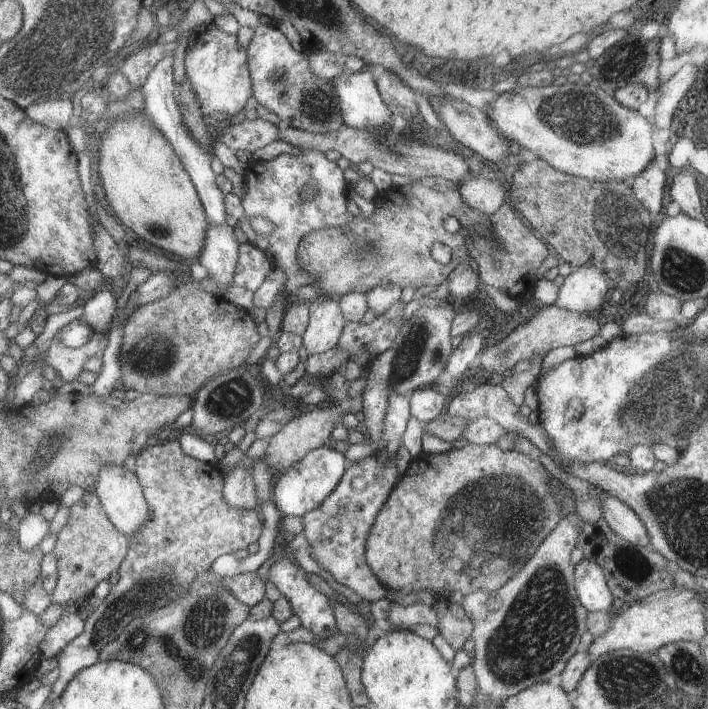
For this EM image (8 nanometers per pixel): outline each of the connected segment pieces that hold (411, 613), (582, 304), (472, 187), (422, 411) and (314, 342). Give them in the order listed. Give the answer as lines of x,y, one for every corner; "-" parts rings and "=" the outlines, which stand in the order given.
391,604
389,610
389,620
391,624
395,624
395,628
403,628
403,630
413,630
415,626
437,626
439,628
439,612
433,606
425,606
425,604
409,604
409,606
401,606
401,604
=
591,264
575,266
571,274
565,276
555,306
577,314
591,314
599,310
609,290
611,290
611,282
605,276
605,272
601,272
=
479,174
461,184
461,194
467,206
477,208
493,218
509,202
509,182
501,174
495,178
485,178
=
417,390
411,396
413,418
417,418
423,426
437,420
443,412
447,412
451,398
435,392
435,390
=
317,298
311,304
311,324
305,336
305,350
309,356
335,350
345,334
347,318
337,298

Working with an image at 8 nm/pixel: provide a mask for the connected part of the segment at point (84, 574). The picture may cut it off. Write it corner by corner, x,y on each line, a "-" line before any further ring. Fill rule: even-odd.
85,492
83,498
71,506
71,516
67,526
59,532
57,546
53,556
57,558
57,584
51,594
51,604
63,606
67,610
67,602
83,600
85,596
93,596
93,590
119,572
125,564
131,550
131,538
113,524
109,514
105,512
101,498
95,492
-
111,574
111,576
109,576

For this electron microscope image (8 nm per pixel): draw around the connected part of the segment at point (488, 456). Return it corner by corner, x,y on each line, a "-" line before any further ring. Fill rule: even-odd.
467,444
461,450
449,450
439,456
419,454
401,476
371,528
367,542
369,568
389,590
403,594
427,590
433,596
447,596
449,592
467,596
479,590
491,594
501,590
563,518
561,504
553,496
547,478
549,472
539,462
519,452
505,452
497,444

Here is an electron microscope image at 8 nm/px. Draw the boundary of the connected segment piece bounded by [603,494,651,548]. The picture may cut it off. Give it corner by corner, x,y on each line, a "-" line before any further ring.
607,494
603,496
603,520
621,540
629,542
631,546
641,546
641,548
651,546
649,532
641,522
641,518
627,504

